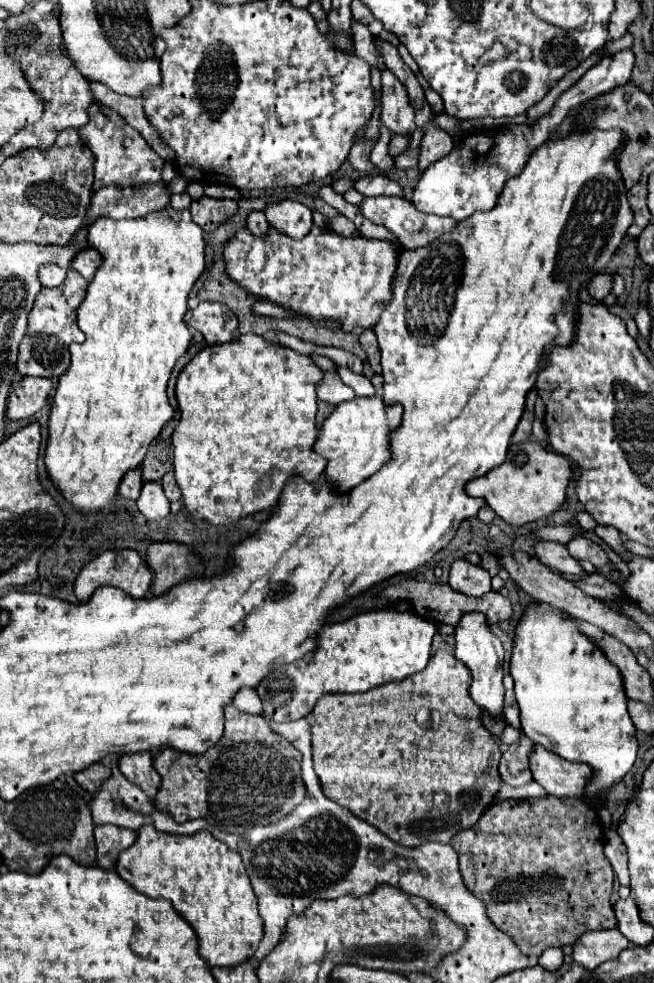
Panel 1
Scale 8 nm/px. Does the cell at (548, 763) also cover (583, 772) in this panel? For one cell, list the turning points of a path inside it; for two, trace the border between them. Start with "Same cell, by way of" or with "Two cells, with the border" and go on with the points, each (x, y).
Same cell, by way of (570, 777)

